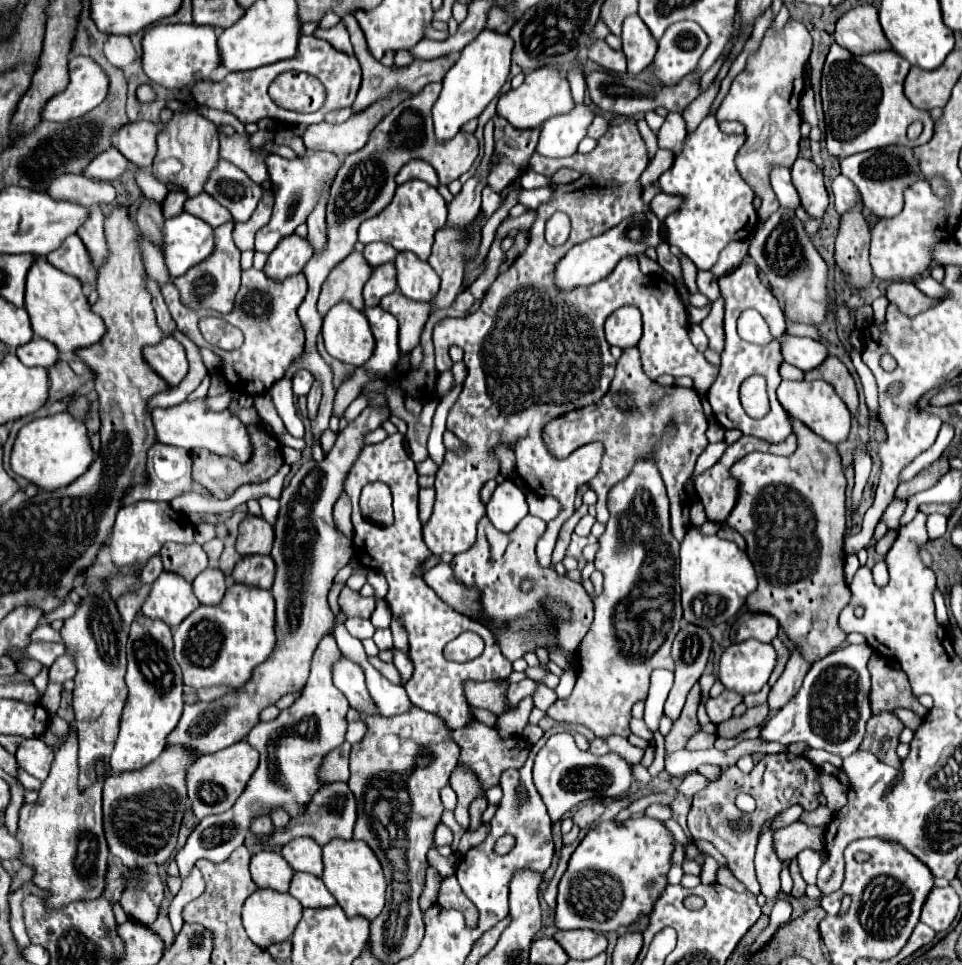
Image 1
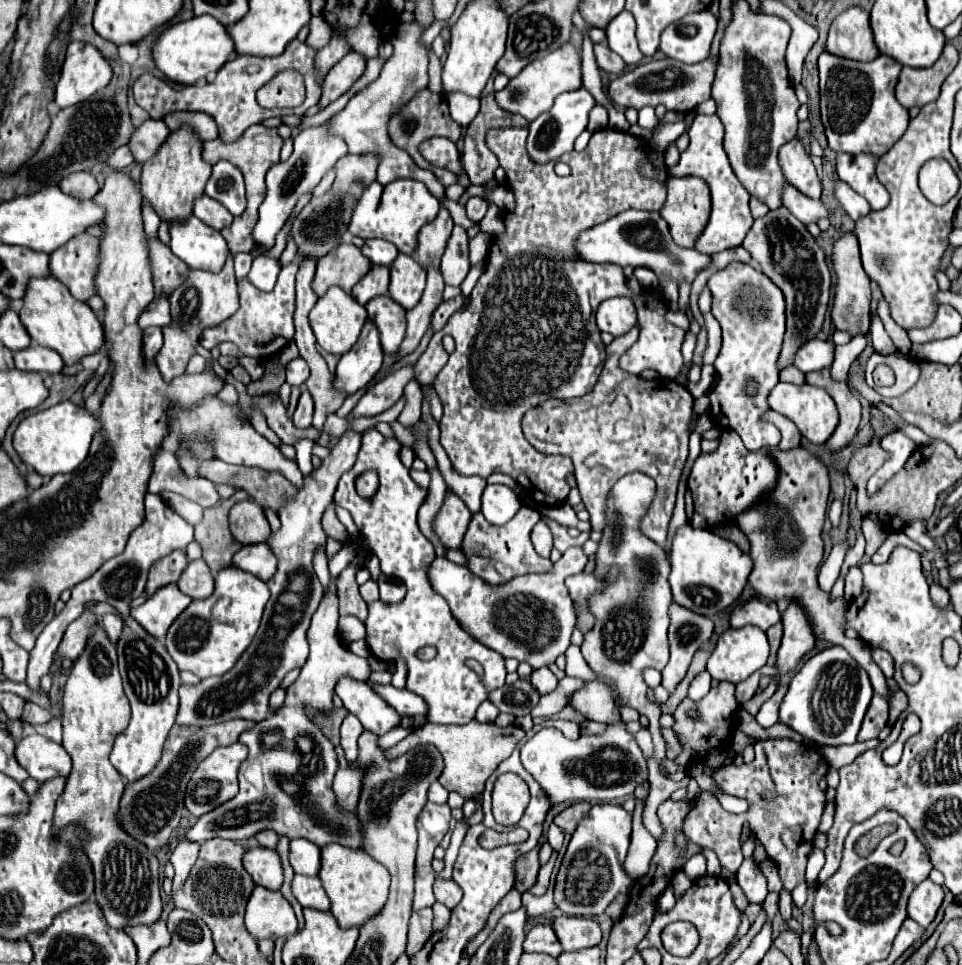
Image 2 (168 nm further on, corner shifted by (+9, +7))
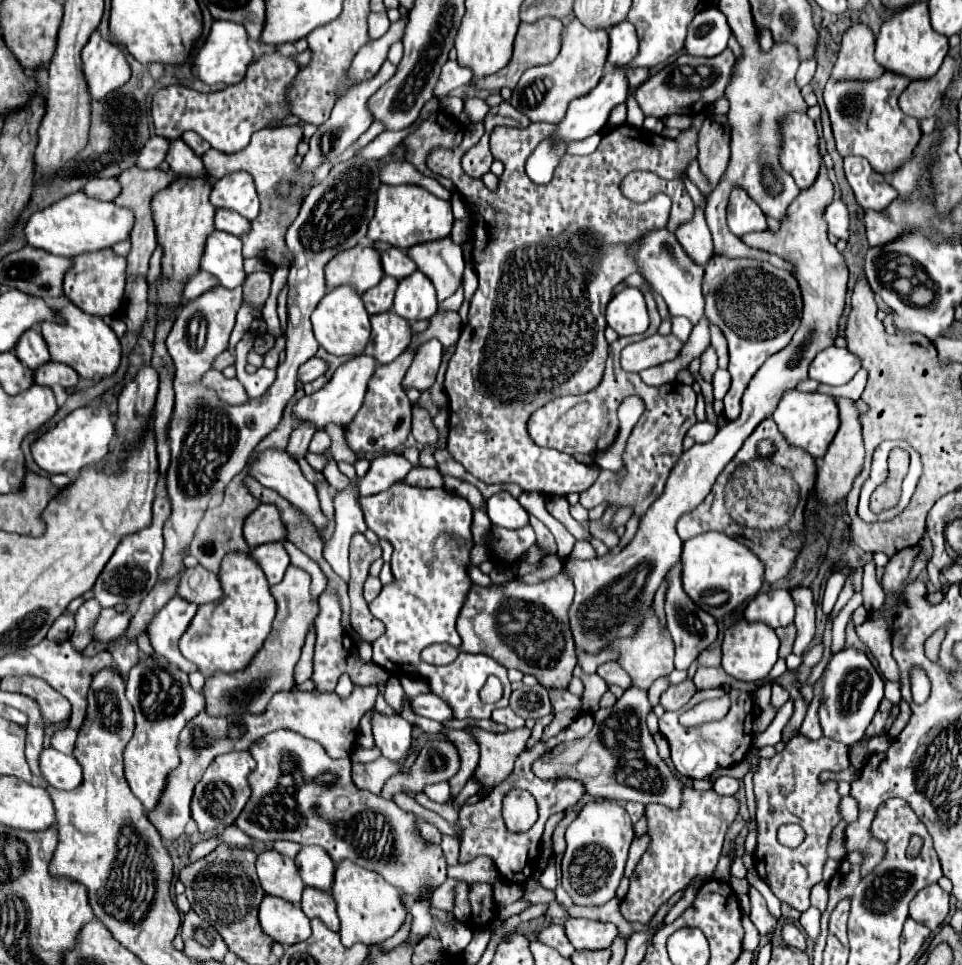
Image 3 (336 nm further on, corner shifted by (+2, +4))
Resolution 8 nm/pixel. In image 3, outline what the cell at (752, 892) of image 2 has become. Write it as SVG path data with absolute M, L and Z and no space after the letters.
M750 886L750 920L758 928L760 936L766 936L768 932L776 930L774 928L776 920L768 914L766 900L764 900L764 896L754 886Z

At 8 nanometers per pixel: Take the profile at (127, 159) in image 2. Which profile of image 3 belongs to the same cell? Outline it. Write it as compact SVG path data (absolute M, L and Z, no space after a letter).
M152 136L146 146L138 152L138 158L136 158L136 168L142 168L142 170L150 170L150 168L156 168L164 156L166 156L166 148L168 148L168 140L162 138L162 136Z

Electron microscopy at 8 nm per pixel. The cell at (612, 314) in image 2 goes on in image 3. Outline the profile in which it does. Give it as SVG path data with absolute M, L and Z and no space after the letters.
M632 286L618 292L606 308L606 322L618 332L618 336L642 334L650 322L642 292Z

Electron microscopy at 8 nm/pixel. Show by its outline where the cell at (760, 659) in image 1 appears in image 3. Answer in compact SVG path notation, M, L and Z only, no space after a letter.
M740 620L734 626L730 626L724 632L724 642L722 642L722 668L726 674L738 678L738 680L746 680L746 682L754 682L764 678L772 666L778 660L778 636L774 634L774 630L762 622L746 622Z

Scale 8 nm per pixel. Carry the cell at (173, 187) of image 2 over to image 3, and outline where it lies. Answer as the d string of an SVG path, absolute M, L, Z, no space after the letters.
M176 176L164 190L160 190L150 202L152 218L156 222L156 236L160 246L164 248L162 256L162 272L164 284L158 290L158 312L164 306L174 306L180 300L184 280L200 270L200 256L204 250L206 236L214 230L214 206L210 204L212 182L208 178L192 178L192 176Z

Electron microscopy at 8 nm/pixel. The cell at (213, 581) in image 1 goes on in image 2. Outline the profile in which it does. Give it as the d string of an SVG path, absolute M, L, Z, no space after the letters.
M197 559L185 567L177 585L191 599L205 599L213 593L213 575L203 559Z

